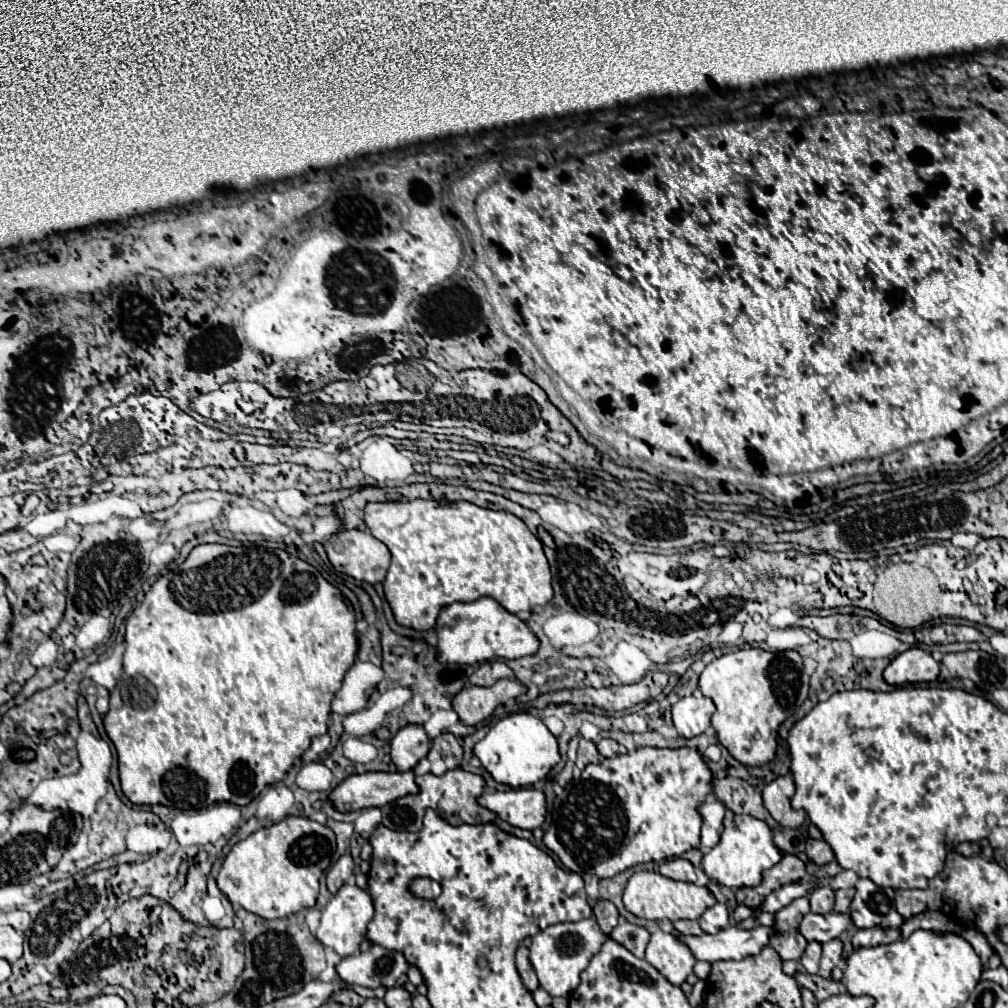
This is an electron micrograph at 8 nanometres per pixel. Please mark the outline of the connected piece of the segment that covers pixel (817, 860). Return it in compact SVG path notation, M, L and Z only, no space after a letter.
M807 839L807 849L805 849L807 857L815 863L815 865L827 865L835 859L833 849L825 843L825 841L815 841L815 839Z

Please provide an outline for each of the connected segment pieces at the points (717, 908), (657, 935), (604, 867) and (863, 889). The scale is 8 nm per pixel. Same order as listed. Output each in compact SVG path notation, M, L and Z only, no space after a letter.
M715 903L699 917L699 925L705 933L717 933L723 927L727 927L727 923L729 923L729 913L723 903Z
M661 929L651 933L645 961L651 963L673 985L681 985L693 973L695 965L695 957L687 945Z
M621 745L617 757L587 765L581 773L581 779L569 783L563 795L555 799L551 815L553 821L543 837L543 843L559 857L567 869L579 875L593 873L599 879L613 877L639 863L659 863L663 859L679 857L685 851L699 847L699 829L703 819L697 807L705 803L705 797L711 791L711 771L697 749L643 747L629 752Z
M869 879L855 883L855 897L851 903L851 919L859 929L869 927L901 927L903 917L893 903L893 889L879 889Z

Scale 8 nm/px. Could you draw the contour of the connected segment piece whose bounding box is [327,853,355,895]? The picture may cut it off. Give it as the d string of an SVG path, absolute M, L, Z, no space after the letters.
M347 853L329 869L329 873L327 873L327 889L329 889L329 893L335 895L347 883L347 879L353 875L353 867L355 867L353 859Z

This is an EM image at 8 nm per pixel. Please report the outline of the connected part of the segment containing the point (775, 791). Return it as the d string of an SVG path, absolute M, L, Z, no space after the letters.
M791 775L777 777L763 789L763 805L781 827L801 827L805 821L805 813L795 811L789 803L793 793L795 785Z

